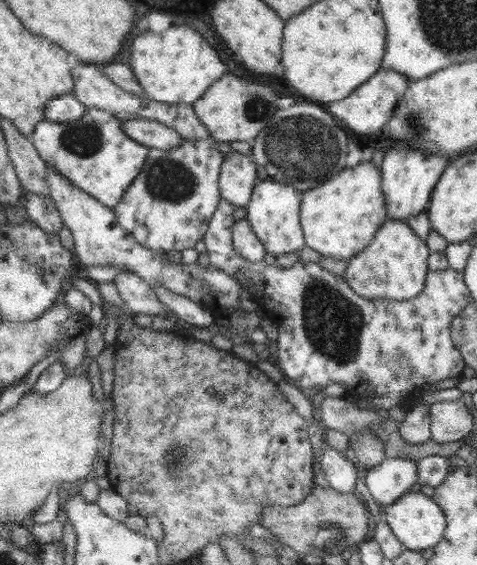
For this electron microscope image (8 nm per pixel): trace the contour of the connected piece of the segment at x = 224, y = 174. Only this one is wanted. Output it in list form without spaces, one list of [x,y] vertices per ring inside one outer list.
[[[235,151],[224,155],[218,176],[221,199],[245,207],[256,183],[257,166],[249,156]]]

